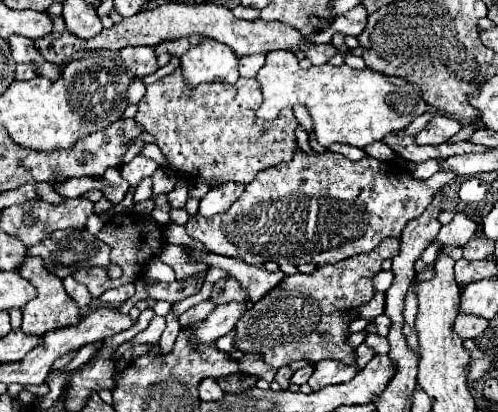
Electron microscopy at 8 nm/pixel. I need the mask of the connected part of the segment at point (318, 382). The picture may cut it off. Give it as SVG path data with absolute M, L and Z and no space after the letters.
M320 360L318 364L314 364L314 374L310 376L308 384L316 392L328 384L342 384L354 378L356 374L358 374L356 366L348 366L338 360Z

